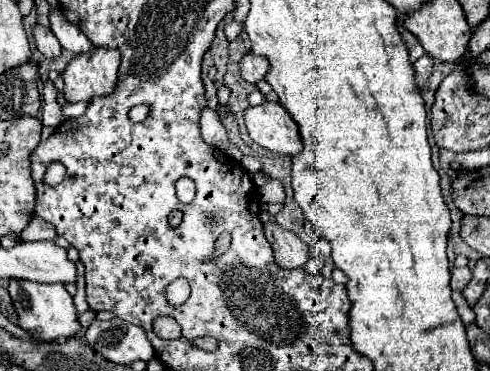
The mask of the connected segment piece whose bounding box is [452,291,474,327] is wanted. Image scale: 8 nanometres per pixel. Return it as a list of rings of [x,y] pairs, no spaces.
[[[454,291],[454,293],[452,293],[452,299],[454,299],[454,303],[456,303],[458,315],[460,315],[460,319],[464,321],[464,325],[466,325],[466,327],[468,327],[468,325],[472,325],[472,323],[474,323],[474,311],[472,311],[472,307],[468,307],[468,303],[466,303],[464,295]]]

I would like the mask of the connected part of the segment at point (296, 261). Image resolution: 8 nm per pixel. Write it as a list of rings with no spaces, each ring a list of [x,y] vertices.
[[[268,221],[264,225],[264,233],[266,233],[266,239],[272,245],[274,259],[276,259],[278,267],[290,269],[290,271],[306,267],[310,249],[304,245],[304,241],[300,241],[294,233],[284,231],[282,227],[278,227],[272,221]]]

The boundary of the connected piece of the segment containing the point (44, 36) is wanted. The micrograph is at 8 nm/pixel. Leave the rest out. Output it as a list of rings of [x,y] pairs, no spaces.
[[[36,25],[36,27],[34,27],[34,39],[36,39],[38,51],[40,51],[46,59],[52,61],[52,59],[58,59],[58,57],[60,57],[62,47],[60,47],[58,39],[54,37],[54,33],[52,33],[50,29],[46,29],[46,27],[42,27],[42,25]]]

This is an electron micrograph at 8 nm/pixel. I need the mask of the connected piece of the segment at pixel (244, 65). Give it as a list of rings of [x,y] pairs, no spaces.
[[[248,51],[240,59],[240,75],[248,83],[258,83],[260,79],[264,79],[268,71],[270,71],[270,63],[266,61],[266,57],[258,57],[252,51]]]

